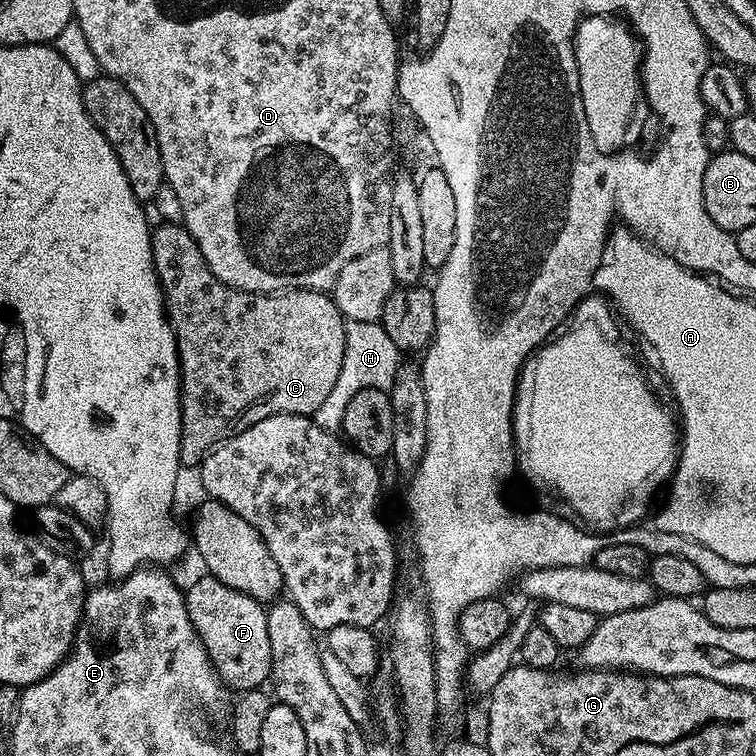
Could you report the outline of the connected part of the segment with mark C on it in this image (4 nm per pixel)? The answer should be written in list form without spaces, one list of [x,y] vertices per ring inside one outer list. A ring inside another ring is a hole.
[[[160,222],[157,225],[152,228],[152,257],[154,258],[160,289],[164,292],[164,309],[171,319],[172,329],[176,335],[176,349],[180,355],[181,465],[199,465],[200,461],[216,445],[223,444],[224,441],[242,434],[242,430],[254,426],[254,422],[262,422],[262,418],[270,418],[274,414],[298,414],[299,416],[315,417],[318,406],[322,406],[322,402],[326,402],[330,390],[334,390],[334,382],[338,382],[346,344],[346,334],[344,333],[346,321],[344,315],[338,310],[338,306],[333,302],[331,295],[328,292],[315,292],[305,288],[289,288],[282,292],[243,292],[237,288],[231,288],[229,284],[222,282],[208,269],[202,254],[198,250],[198,242],[186,231],[183,223]]]

